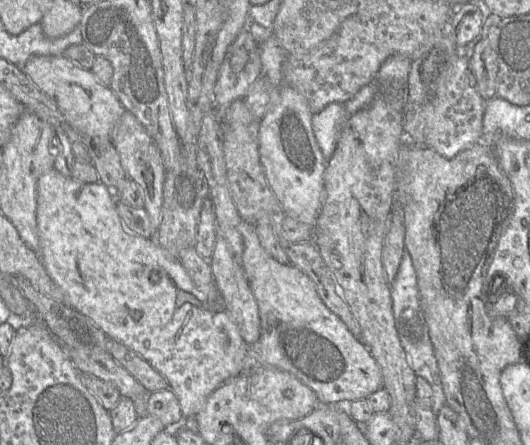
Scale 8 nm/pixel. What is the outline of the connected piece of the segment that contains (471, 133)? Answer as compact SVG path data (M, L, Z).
M461 51L452 56L450 65L443 71L438 81L435 97L425 104L422 110L407 110L405 104L404 141L412 143L413 146L432 148L445 158L453 158L468 146L484 141L482 138L484 109L485 100L478 91L468 56Z

